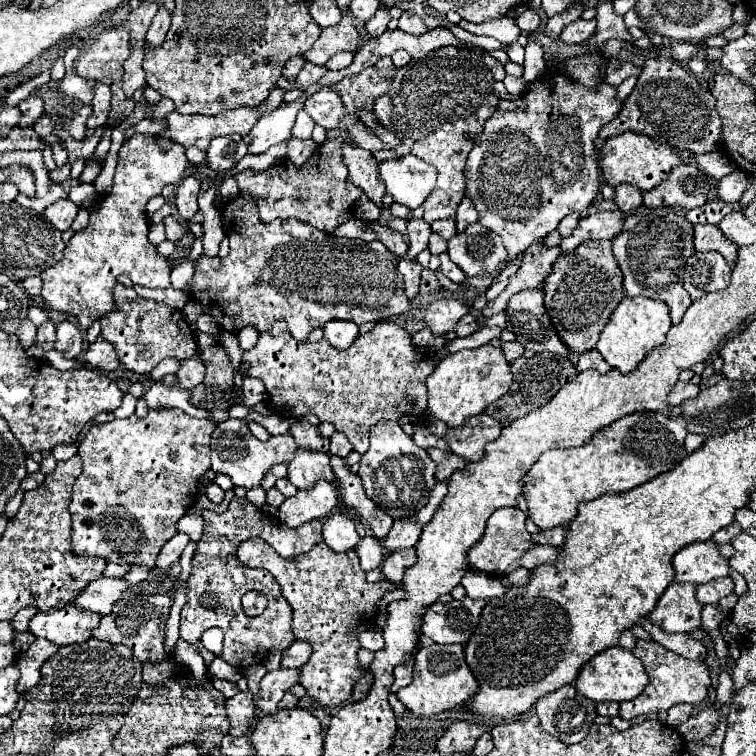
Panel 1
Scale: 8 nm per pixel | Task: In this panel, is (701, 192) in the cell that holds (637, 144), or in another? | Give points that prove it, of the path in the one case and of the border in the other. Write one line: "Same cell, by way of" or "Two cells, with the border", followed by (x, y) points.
Two cells, with the border (643, 192), (651, 191), (654, 187), (657, 187), (663, 180), (668, 179), (669, 172), (674, 167), (683, 163)

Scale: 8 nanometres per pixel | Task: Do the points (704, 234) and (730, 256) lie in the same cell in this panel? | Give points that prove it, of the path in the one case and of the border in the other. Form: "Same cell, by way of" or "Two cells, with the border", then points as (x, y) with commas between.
Same cell, by way of (705, 233)

